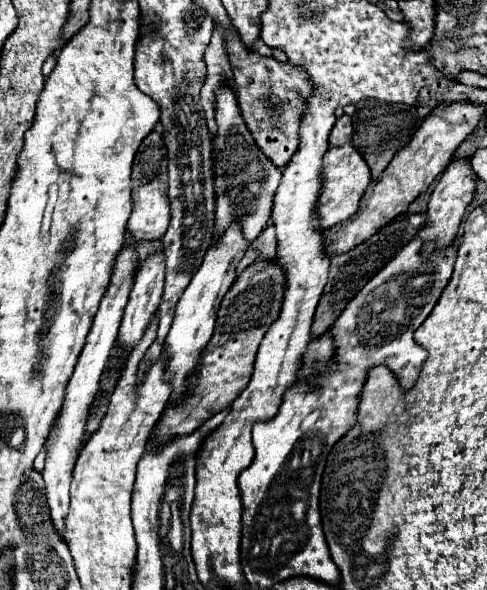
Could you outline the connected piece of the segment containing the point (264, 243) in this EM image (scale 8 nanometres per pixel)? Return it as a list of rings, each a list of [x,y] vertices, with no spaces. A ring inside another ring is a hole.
[[[269,223],[269,227],[263,231],[263,235],[259,235],[259,239],[253,241],[253,247],[261,253],[257,259],[269,261],[269,259],[275,257],[277,243],[275,243],[275,227],[273,227],[273,223]]]

